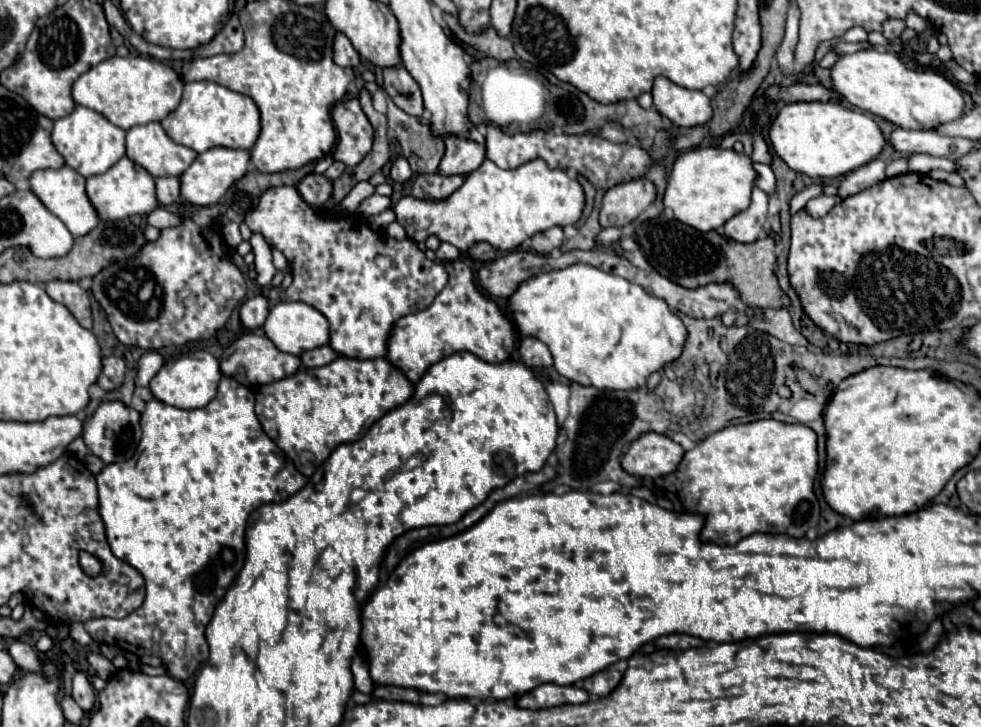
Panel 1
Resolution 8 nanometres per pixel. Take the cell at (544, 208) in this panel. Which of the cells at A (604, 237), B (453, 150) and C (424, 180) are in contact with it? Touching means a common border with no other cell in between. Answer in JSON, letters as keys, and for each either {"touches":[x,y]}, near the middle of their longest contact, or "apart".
{"A":"apart","B":{"touches":[477,168]},"C":{"touches":[434,199]}}

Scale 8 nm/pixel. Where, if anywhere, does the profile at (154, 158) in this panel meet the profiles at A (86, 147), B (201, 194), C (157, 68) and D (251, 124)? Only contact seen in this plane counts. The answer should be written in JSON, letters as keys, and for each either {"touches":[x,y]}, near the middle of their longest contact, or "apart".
{"A":{"touches":[125,142]},"B":{"touches":[189,166]},"C":{"touches":[143,123]},"D":{"touches":[175,141]}}

